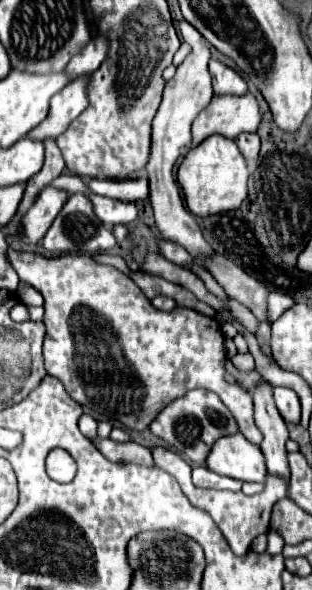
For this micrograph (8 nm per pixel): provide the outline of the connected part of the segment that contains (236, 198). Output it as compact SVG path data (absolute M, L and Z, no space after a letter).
M213 134L205 138L199 146L191 148L177 172L177 182L183 188L187 208L195 216L213 216L239 208L249 194L247 180L249 170L243 154L239 152L235 140L221 134Z

